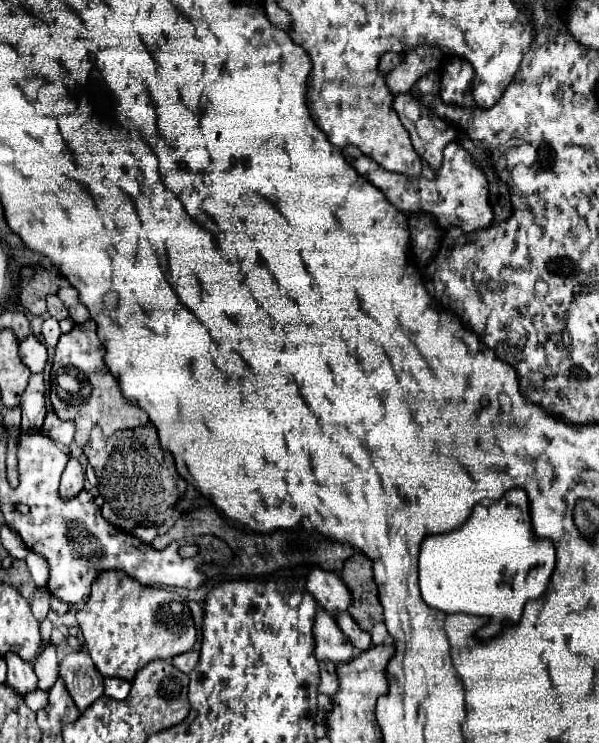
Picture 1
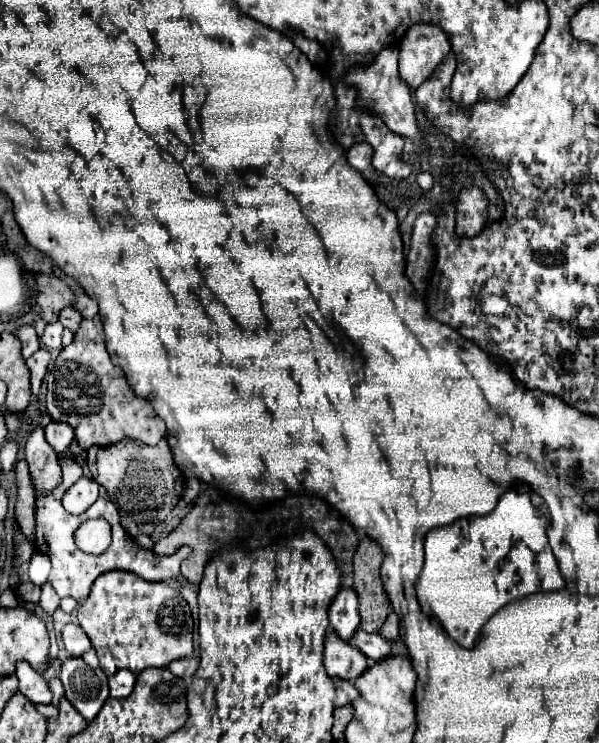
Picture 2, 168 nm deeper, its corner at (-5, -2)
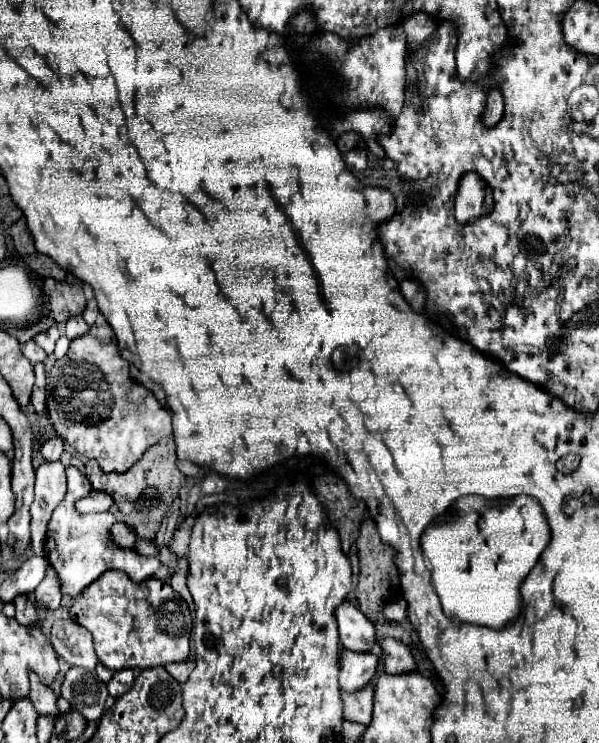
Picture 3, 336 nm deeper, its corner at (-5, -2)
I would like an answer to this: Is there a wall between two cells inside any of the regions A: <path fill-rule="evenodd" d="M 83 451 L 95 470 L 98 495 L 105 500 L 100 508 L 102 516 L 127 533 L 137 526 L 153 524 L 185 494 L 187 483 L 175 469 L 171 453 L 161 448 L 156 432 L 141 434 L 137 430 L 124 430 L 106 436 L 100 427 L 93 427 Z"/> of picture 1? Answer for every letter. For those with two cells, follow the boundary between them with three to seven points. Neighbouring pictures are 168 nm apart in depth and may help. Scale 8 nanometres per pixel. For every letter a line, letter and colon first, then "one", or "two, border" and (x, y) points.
A: one

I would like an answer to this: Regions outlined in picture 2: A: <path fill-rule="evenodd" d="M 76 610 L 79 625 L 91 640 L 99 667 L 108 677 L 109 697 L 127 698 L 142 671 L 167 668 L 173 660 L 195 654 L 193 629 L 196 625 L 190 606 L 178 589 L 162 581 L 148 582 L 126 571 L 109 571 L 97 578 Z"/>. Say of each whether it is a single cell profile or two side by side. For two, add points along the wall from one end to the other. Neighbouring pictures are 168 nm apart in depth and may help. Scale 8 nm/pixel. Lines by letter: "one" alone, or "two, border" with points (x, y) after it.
A: two, border (136, 675), (129, 669), (122, 668), (108, 677)

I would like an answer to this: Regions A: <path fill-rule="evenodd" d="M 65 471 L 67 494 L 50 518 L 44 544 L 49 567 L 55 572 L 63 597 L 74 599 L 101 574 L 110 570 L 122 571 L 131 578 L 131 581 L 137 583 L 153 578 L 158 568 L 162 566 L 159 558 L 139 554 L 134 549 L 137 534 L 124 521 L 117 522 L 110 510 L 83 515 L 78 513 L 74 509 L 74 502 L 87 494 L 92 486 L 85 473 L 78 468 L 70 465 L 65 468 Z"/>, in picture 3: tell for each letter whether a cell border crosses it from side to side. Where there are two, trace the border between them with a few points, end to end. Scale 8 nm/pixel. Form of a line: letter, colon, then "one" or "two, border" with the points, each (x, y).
A: two, border (116, 521), (111, 529), (112, 540), (121, 547), (133, 549)

